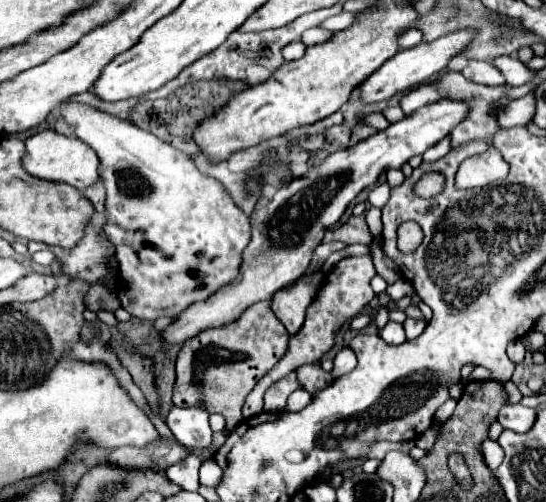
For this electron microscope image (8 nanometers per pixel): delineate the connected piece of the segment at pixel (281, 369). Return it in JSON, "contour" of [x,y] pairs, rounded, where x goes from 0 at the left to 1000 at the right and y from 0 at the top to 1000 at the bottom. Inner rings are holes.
{"contour":[[[643,512],[643,516],[628,516],[592,560],[588,584],[584,592],[566,608],[562,616],[562,635],[555,643],[555,651],[548,655],[548,663],[540,663],[529,675],[529,695],[522,703],[522,711],[513,715],[509,723],[496,735],[478,759],[471,761],[460,787],[452,791],[449,807],[445,807],[445,831],[460,831],[482,819],[484,785],[504,759],[511,759],[515,751],[529,747],[533,739],[544,739],[551,727],[562,723],[577,723],[588,715],[592,703],[599,703],[610,691],[610,671],[614,659],[636,639],[647,635],[650,627],[658,627],[668,608],[687,592],[683,576],[679,576],[679,556],[687,552],[687,528],[679,512]]]}

